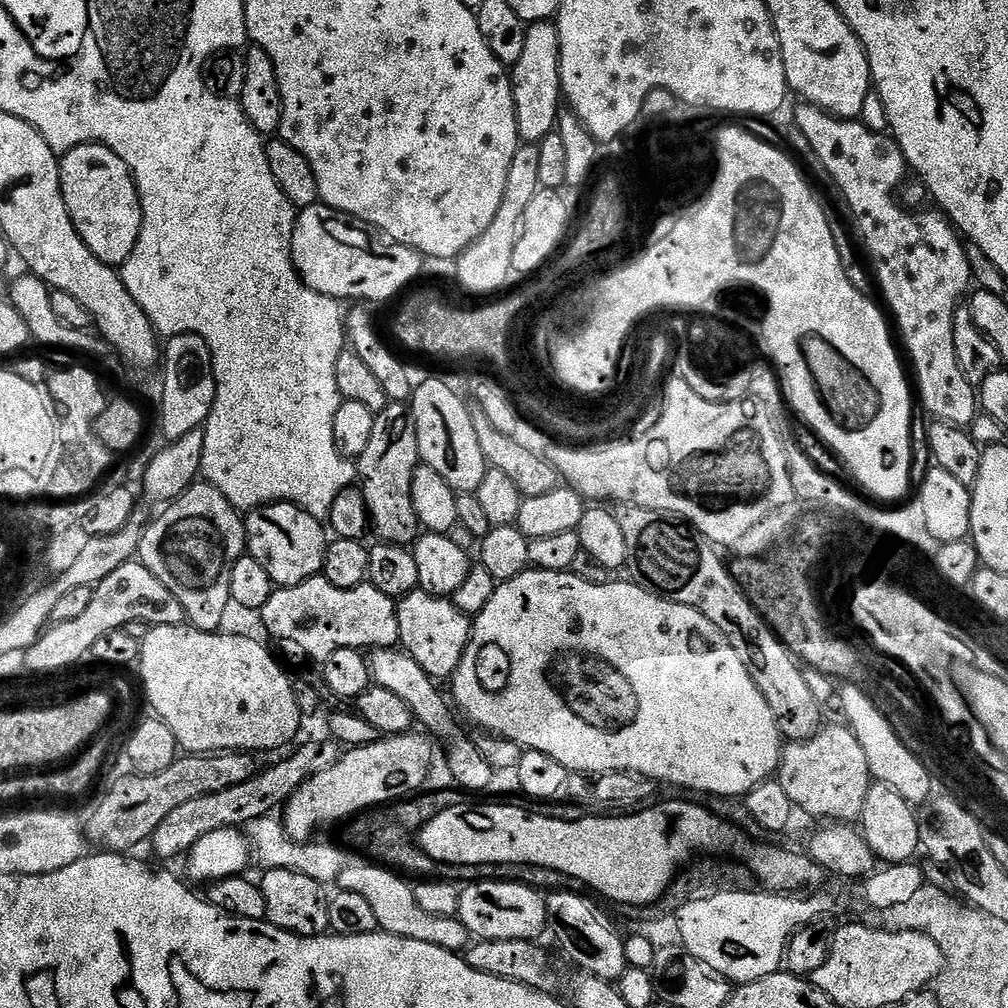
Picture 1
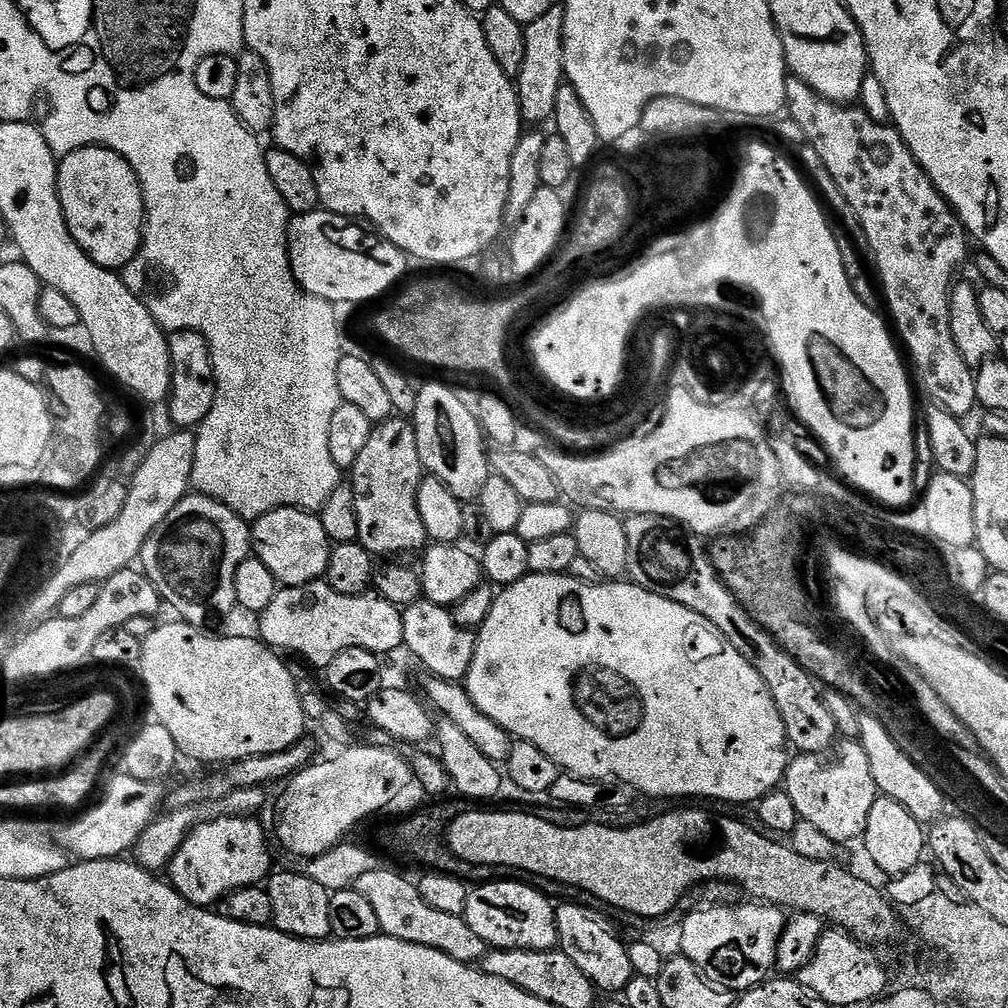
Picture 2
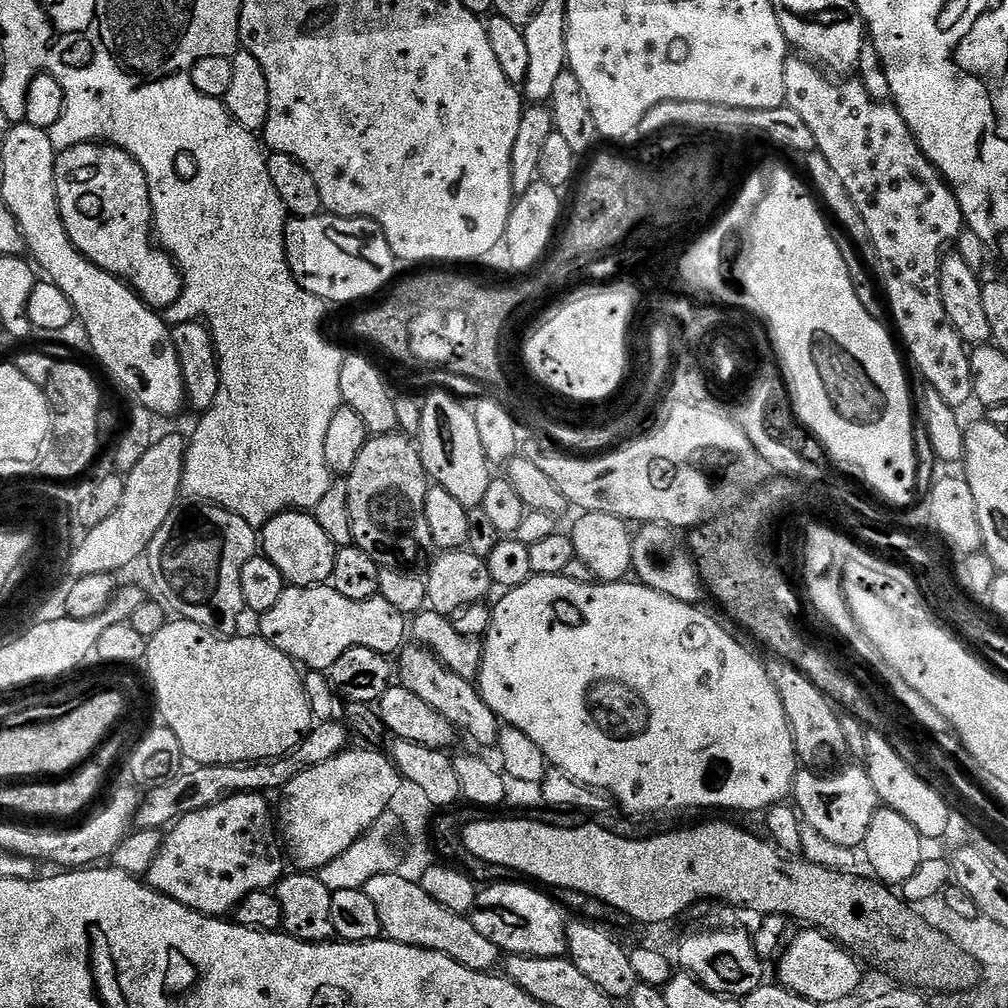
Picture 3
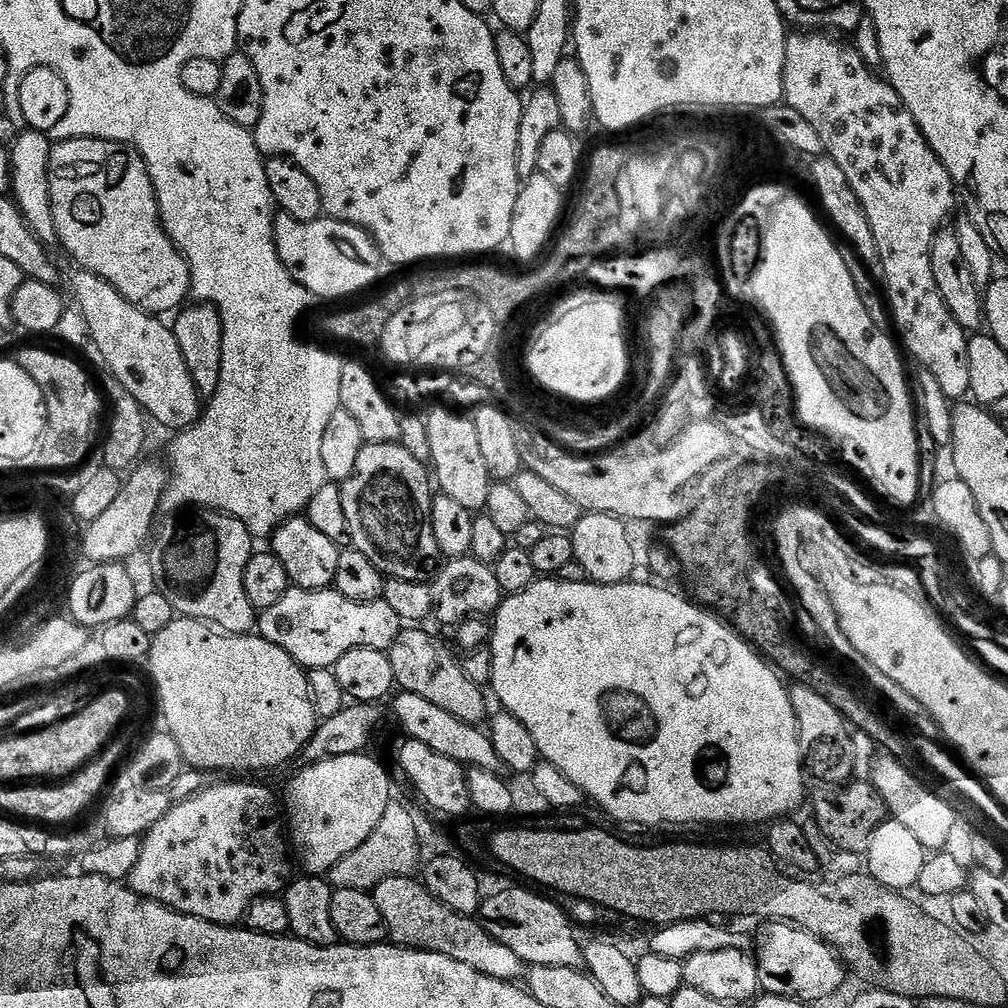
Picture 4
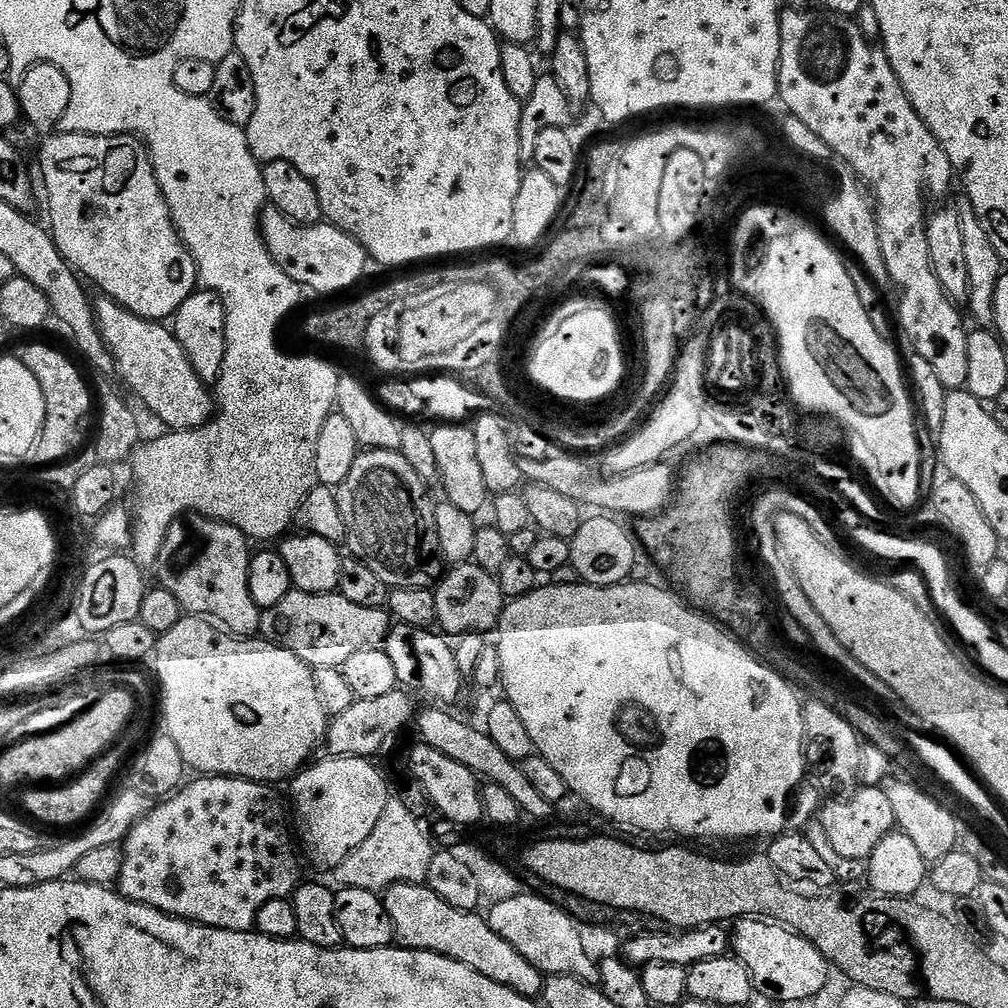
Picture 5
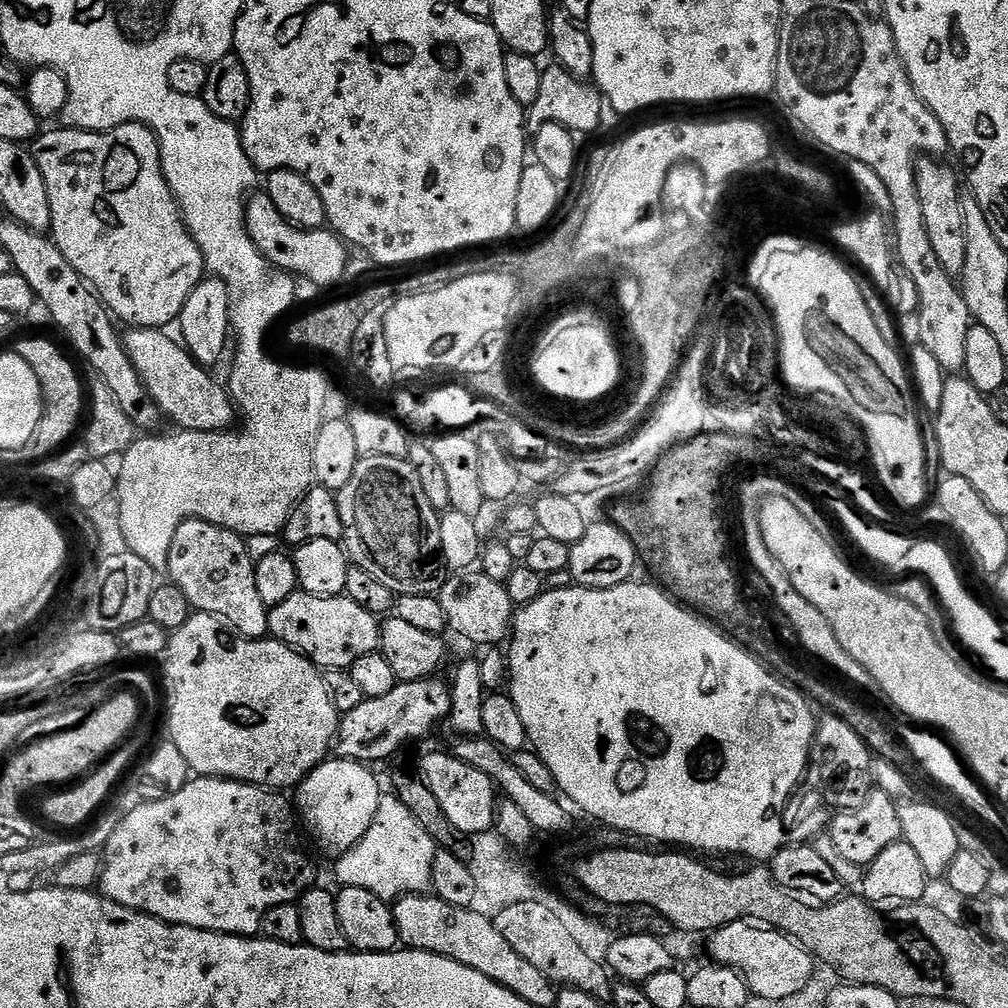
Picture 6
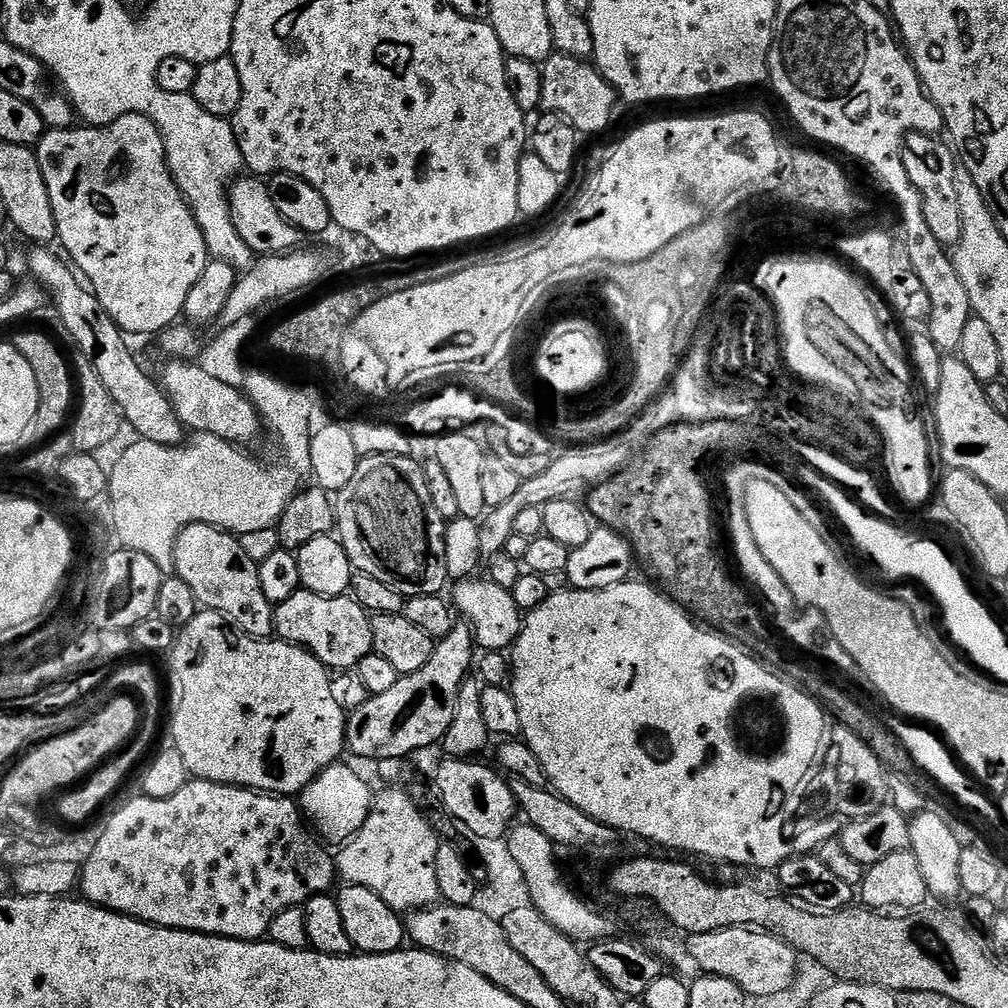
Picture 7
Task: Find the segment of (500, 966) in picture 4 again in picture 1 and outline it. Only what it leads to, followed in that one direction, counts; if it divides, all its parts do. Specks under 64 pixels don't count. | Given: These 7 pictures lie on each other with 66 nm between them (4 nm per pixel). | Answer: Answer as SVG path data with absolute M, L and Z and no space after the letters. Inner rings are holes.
M352 862L346 870L342 870L338 881L339 891L358 894L366 898L367 904L374 910L374 918L378 918L378 929L389 932L392 936L410 938L414 942L430 942L430 946L438 946L447 952L463 953L470 944L470 933L457 917L438 918L426 914L418 906L418 898L414 898L414 887L405 877L389 872L371 862Z

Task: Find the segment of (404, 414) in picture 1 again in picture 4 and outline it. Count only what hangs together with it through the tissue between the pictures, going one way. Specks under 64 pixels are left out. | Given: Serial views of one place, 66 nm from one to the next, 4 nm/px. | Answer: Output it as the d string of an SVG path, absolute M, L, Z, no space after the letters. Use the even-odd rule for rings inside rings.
M398 442L394 444L365 444L354 462L354 474L342 481L342 507L346 510L346 526L351 547L357 548L389 580L428 582L442 564L438 542L434 539L432 501L434 484L423 461L414 458Z

